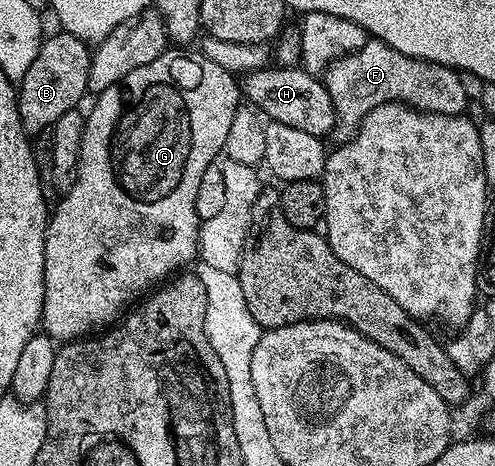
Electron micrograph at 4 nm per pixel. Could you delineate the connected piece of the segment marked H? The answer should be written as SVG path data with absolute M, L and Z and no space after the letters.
M264 67L244 74L244 100L269 121L278 121L287 127L299 127L299 131L307 131L307 135L328 138L337 116L324 80L308 73L303 67L274 68Z

